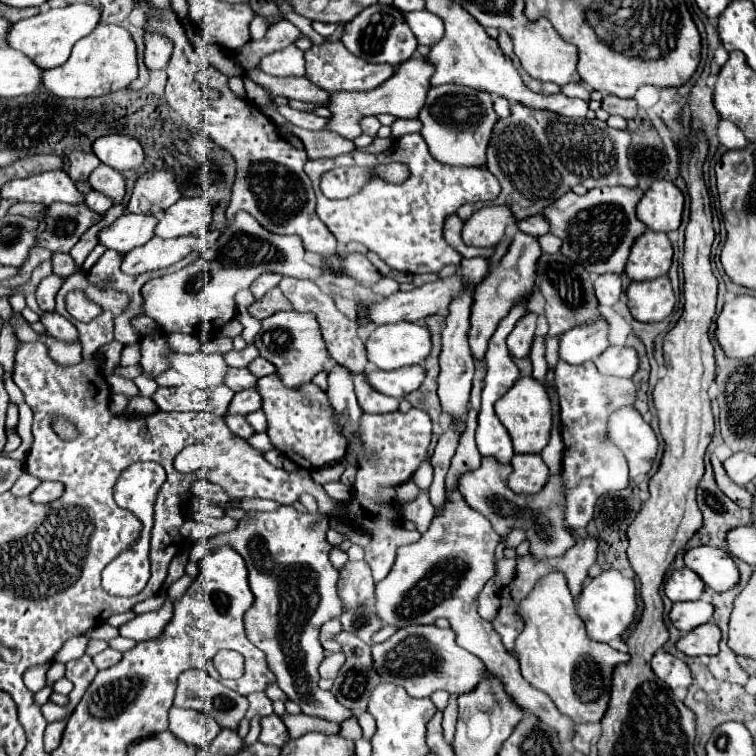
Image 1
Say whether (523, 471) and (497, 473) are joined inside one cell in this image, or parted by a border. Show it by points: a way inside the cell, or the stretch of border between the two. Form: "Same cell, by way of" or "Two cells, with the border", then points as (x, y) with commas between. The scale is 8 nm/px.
Two cells, with the border (511, 463), (513, 470), (508, 476), (507, 487), (514, 494), (537, 494), (544, 488), (549, 477)

